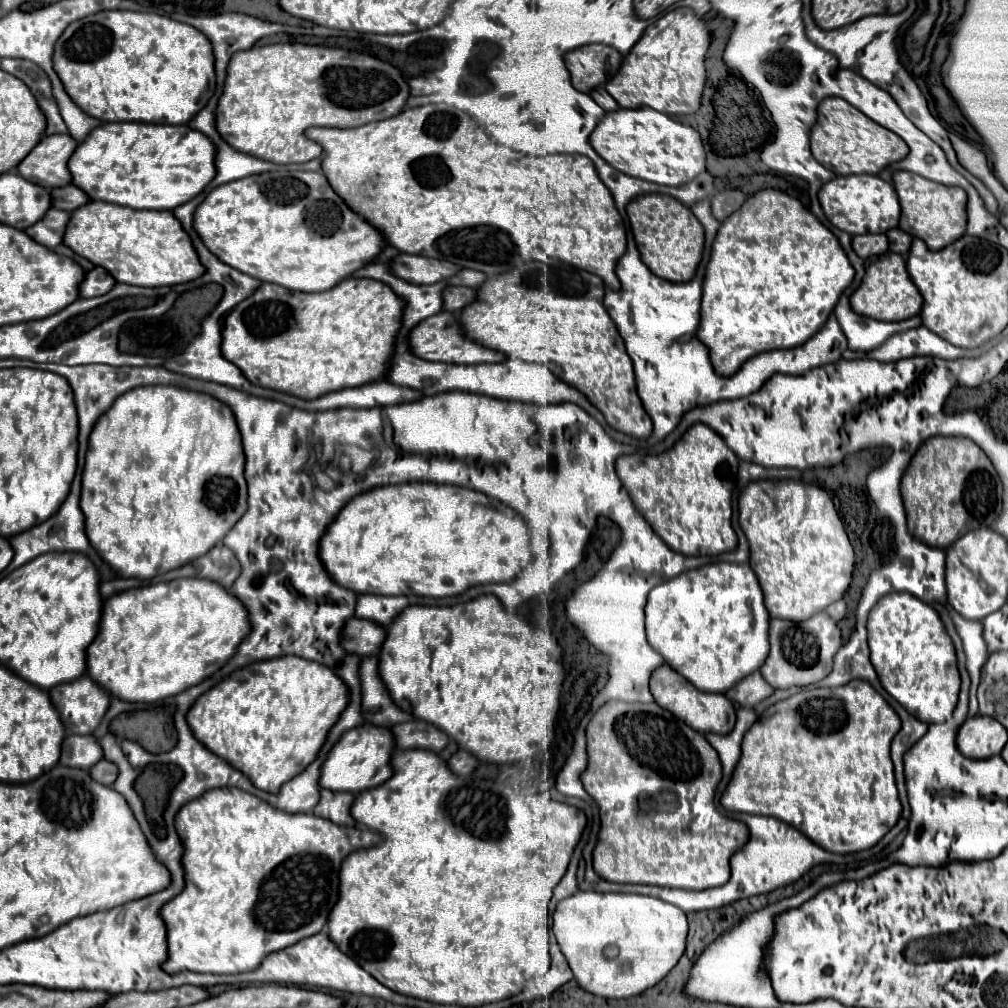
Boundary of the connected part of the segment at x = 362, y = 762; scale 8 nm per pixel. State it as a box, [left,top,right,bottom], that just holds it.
[318,724,394,794]

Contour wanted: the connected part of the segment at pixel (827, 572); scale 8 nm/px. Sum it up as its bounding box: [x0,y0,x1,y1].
[738,480,854,620]

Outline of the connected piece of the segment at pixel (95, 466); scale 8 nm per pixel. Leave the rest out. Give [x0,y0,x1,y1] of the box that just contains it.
[80,386,246,578]

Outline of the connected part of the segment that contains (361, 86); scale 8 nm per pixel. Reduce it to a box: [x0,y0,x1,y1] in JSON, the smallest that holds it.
[216,44,408,164]

